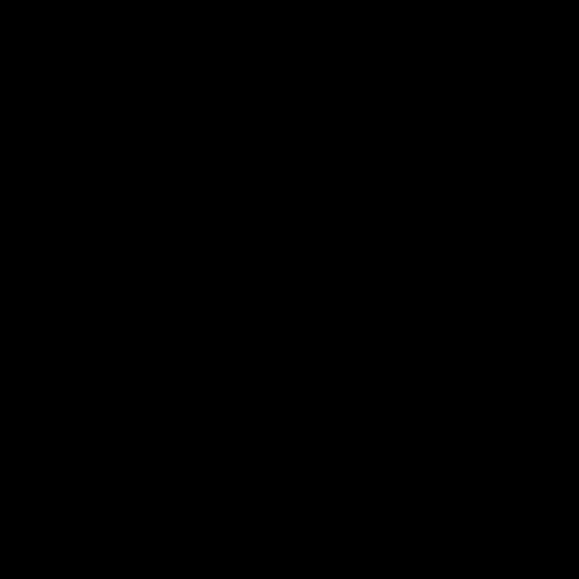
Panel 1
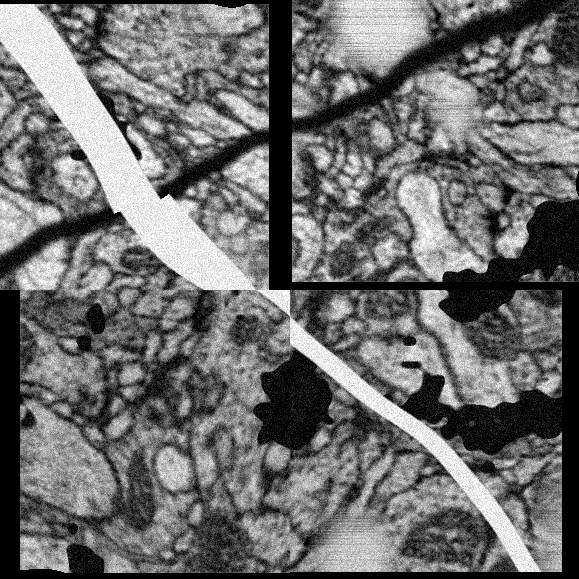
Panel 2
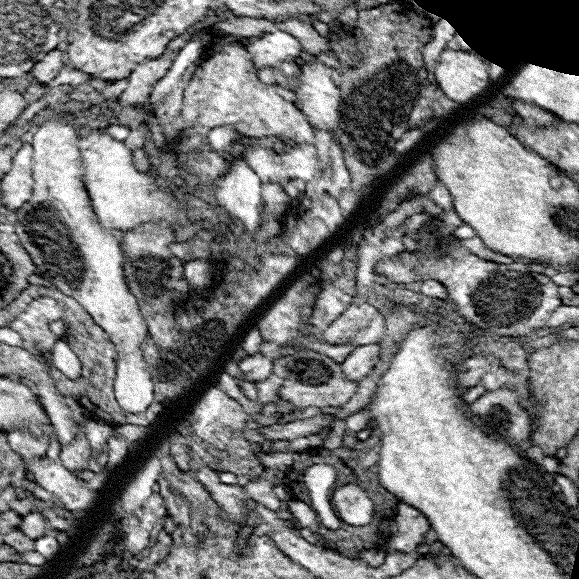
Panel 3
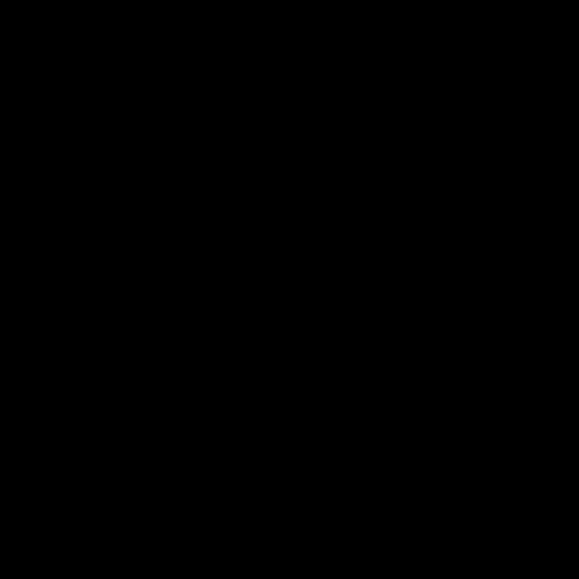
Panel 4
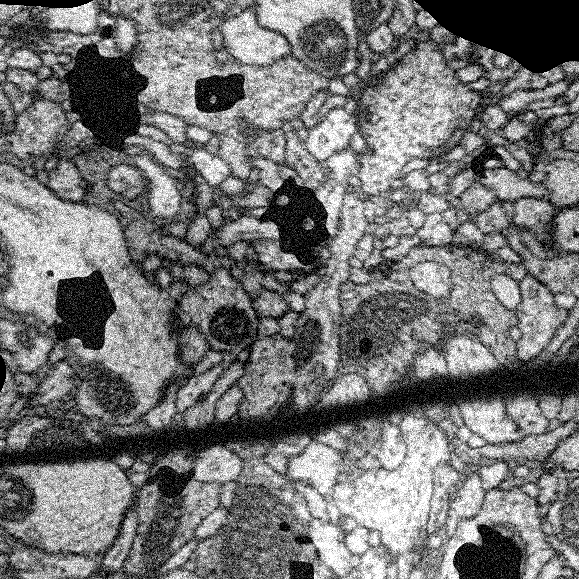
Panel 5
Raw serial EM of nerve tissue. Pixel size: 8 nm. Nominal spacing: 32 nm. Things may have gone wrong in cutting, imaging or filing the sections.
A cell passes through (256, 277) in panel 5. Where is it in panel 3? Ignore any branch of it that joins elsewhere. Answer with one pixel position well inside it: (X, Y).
(267, 388)

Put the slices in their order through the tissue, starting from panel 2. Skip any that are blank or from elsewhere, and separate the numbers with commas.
2, 3, 5

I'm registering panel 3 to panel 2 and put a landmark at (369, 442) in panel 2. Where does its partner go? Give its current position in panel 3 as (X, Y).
(169, 120)

